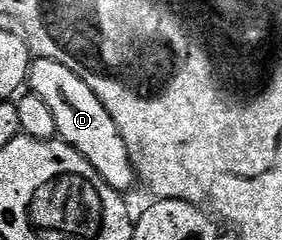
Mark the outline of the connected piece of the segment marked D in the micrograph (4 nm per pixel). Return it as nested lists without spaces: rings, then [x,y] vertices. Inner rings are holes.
[[[38,57],[29,66],[27,85],[32,92],[39,95],[39,99],[43,99],[43,103],[47,103],[47,107],[51,107],[51,115],[55,115],[55,127],[60,140],[67,142],[75,151],[79,151],[79,155],[83,155],[83,159],[87,159],[87,163],[91,163],[91,167],[95,167],[95,171],[99,171],[101,178],[112,189],[126,191],[125,189],[132,187],[133,181],[135,182],[133,164],[129,158],[127,147],[119,135],[119,127],[115,127],[111,115],[107,115],[107,107],[103,107],[103,103],[99,103],[95,91],[91,91],[91,87],[87,87],[87,83],[83,83],[83,79],[79,79],[79,75],[75,75],[75,71],[63,67],[63,63],[55,63],[51,59]]]

